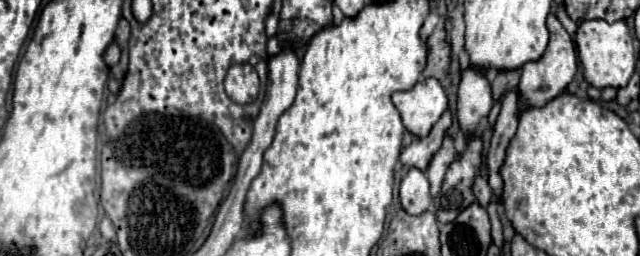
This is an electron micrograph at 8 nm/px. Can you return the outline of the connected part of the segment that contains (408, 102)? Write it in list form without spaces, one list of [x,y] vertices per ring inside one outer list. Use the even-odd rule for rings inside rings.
[[[424,79],[410,91],[394,93],[392,103],[398,109],[404,127],[416,137],[426,137],[432,125],[448,109],[448,97],[438,79]]]

